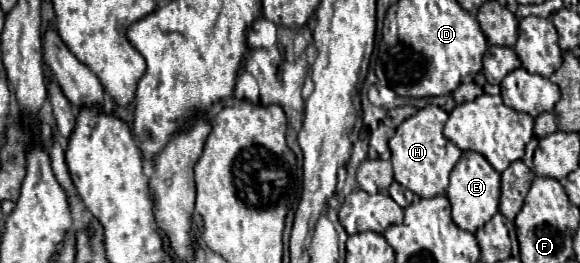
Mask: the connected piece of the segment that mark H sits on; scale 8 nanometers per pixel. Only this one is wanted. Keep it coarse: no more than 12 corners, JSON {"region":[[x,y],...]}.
{"region":[[428,104],[390,140],[394,180],[420,198],[446,190],[462,150]]}

